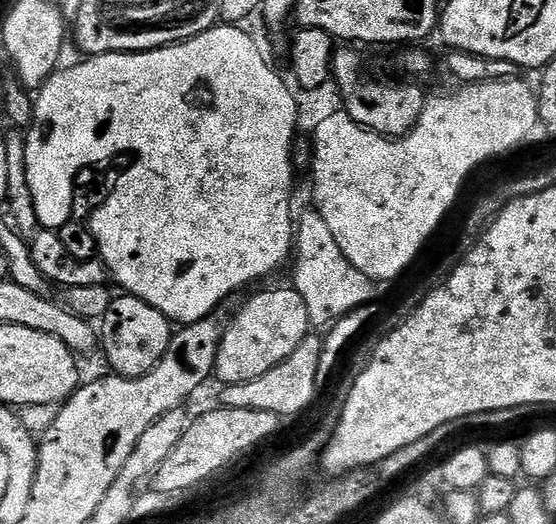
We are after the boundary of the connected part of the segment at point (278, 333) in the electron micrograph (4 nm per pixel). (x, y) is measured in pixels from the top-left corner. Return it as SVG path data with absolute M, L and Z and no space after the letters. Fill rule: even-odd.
M292 288L286 290L265 290L262 294L257 294L233 319L230 320L229 326L224 327L221 335L221 343L219 344L219 352L217 353L217 364L215 367L216 381L221 384L230 386L239 385L243 382L255 381L259 376L263 376L263 372L271 372L271 368L275 368L283 360L287 360L287 356L291 356L291 352L295 352L295 348L299 348L299 344L310 337L311 323L307 316L307 304L303 304L303 296L299 296L299 292Z

